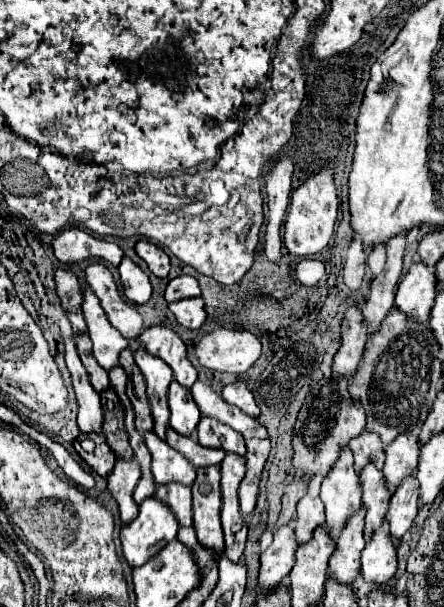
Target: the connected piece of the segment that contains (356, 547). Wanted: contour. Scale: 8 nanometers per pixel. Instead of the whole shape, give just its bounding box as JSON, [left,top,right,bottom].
[330,504,366,582]

